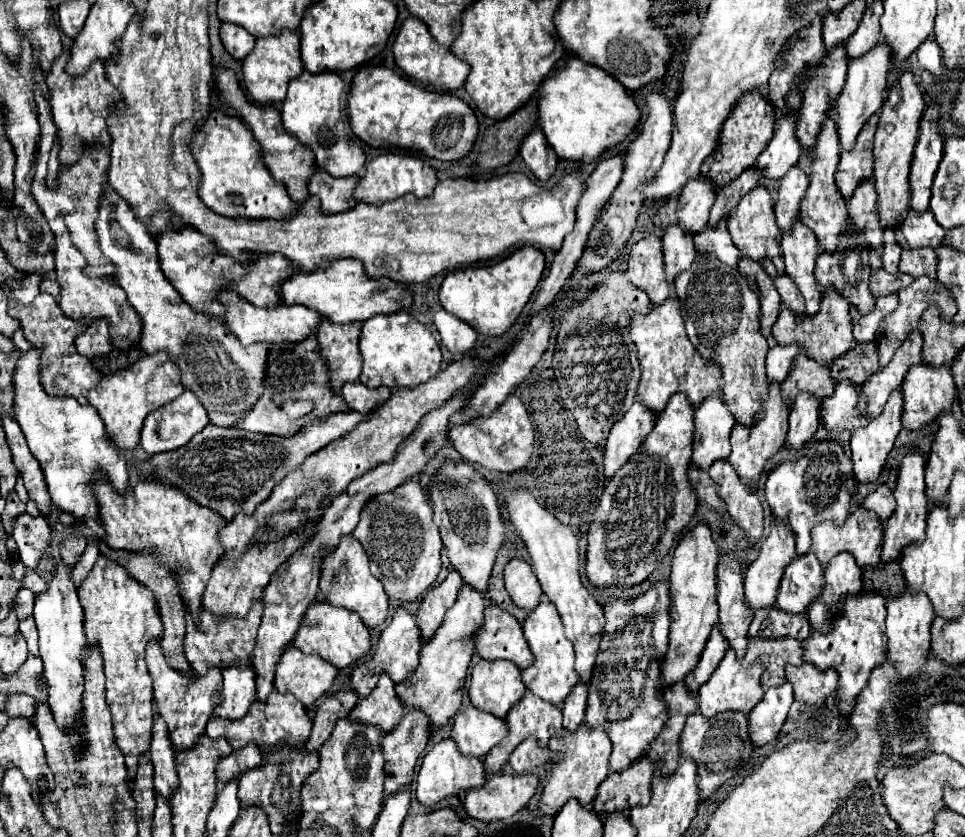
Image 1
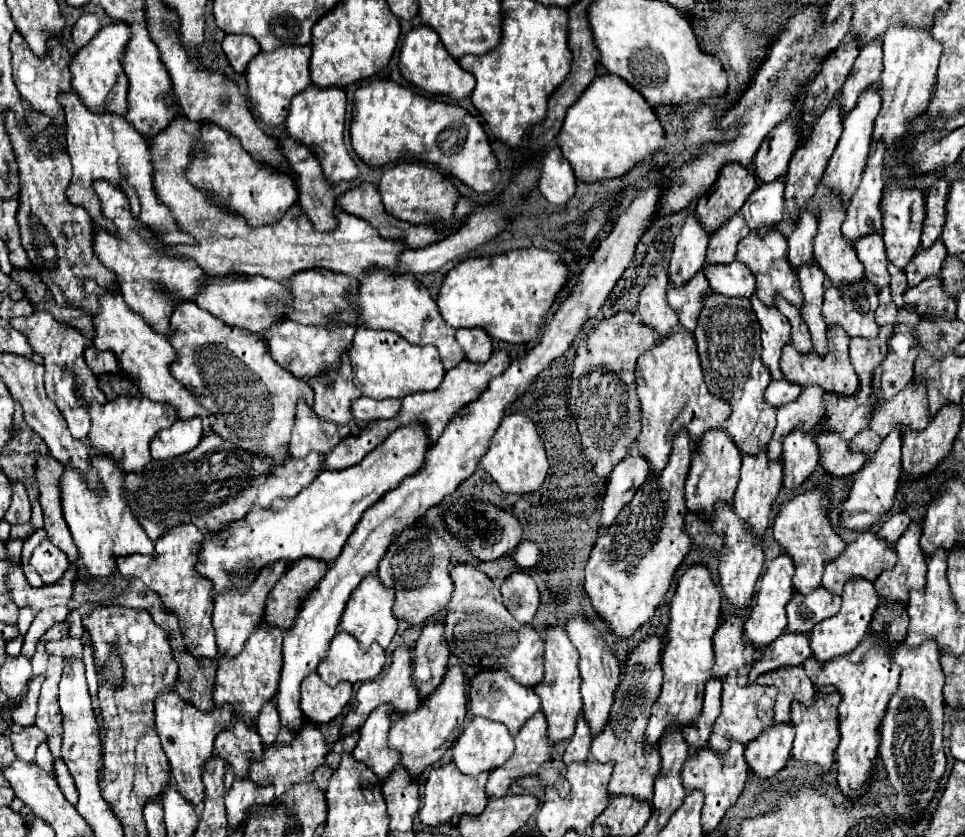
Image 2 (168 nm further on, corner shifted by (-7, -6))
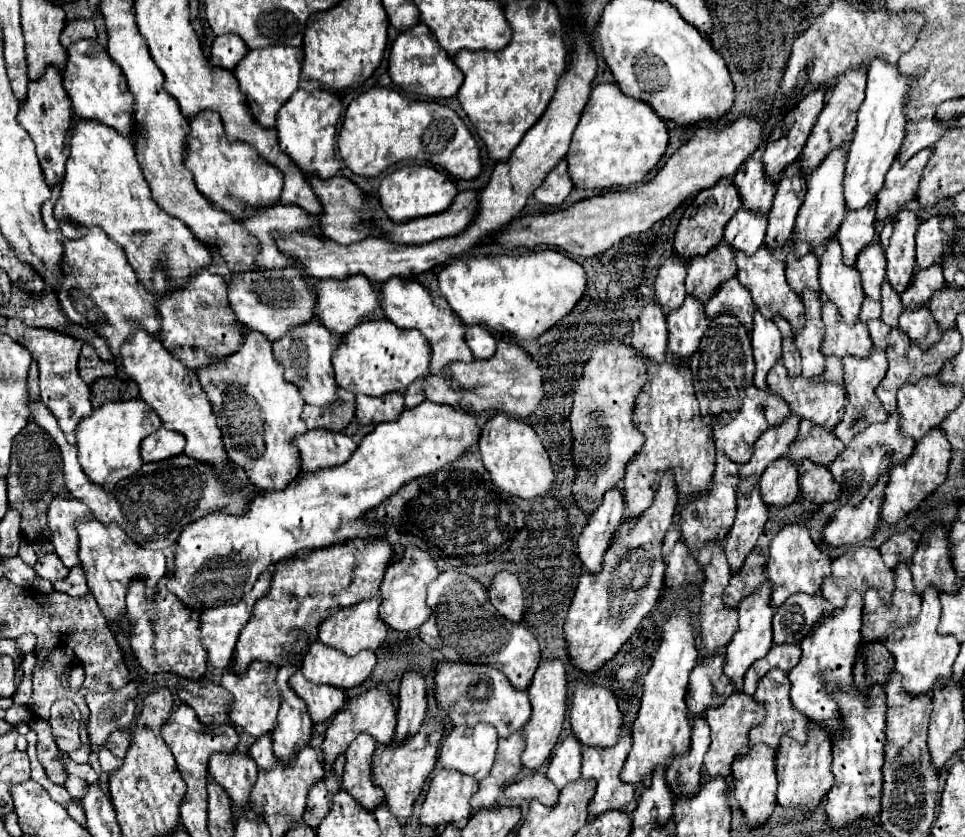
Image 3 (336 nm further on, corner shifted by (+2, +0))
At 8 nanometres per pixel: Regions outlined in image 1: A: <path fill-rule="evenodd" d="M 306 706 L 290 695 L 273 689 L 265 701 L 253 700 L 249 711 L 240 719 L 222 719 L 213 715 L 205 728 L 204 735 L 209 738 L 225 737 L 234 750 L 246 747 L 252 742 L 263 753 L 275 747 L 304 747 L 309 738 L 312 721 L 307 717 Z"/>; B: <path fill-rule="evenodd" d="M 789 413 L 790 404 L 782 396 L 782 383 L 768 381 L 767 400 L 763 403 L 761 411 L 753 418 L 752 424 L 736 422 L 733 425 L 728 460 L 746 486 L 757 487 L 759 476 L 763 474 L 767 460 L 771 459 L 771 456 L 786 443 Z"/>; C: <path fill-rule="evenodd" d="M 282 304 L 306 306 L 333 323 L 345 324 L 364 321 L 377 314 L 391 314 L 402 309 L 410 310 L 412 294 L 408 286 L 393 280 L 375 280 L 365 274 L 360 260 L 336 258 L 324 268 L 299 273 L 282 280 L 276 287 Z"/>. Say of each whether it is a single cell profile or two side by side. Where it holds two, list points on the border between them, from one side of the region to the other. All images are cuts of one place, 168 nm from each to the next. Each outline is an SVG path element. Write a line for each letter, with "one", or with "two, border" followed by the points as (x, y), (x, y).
A: one
B: one
C: one

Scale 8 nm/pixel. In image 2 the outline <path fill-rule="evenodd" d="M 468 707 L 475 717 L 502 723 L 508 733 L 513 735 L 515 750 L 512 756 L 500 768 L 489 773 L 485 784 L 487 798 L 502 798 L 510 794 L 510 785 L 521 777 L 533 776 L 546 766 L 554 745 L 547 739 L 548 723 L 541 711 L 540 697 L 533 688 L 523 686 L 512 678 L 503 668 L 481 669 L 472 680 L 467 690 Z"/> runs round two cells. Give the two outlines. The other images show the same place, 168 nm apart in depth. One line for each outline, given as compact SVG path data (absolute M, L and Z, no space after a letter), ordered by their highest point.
M503 668L481 669L472 680L467 690L468 707L475 717L502 723L508 733L516 737L526 721L537 712L541 712L540 697L533 688L523 686L512 678Z
M542 711L537 712L536 715L525 722L524 727L514 737L515 750L510 759L500 768L496 768L496 770L489 773L488 781L485 784L485 792L488 799L502 798L504 795L509 795L509 787L514 781L521 777L533 776L546 766L545 764L549 760L552 750L554 750L554 745L550 745L550 742L548 742L547 731L548 723Z

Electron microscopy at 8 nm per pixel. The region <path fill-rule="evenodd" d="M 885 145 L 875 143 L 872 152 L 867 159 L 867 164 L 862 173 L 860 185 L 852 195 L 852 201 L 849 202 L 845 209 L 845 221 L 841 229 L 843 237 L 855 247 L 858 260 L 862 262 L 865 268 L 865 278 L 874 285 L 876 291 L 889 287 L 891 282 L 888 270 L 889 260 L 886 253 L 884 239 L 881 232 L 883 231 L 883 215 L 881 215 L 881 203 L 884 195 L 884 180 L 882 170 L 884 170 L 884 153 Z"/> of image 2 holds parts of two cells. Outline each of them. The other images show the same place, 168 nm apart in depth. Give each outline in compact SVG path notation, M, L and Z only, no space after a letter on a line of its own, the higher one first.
M880 142L874 144L860 185L845 209L845 221L841 232L852 247L855 247L857 239L883 231L881 203L885 189L882 179L882 170L885 168L884 152L885 145Z
M881 233L865 235L857 239L855 245L858 260L865 268L865 278L874 285L876 291L889 287L889 260Z

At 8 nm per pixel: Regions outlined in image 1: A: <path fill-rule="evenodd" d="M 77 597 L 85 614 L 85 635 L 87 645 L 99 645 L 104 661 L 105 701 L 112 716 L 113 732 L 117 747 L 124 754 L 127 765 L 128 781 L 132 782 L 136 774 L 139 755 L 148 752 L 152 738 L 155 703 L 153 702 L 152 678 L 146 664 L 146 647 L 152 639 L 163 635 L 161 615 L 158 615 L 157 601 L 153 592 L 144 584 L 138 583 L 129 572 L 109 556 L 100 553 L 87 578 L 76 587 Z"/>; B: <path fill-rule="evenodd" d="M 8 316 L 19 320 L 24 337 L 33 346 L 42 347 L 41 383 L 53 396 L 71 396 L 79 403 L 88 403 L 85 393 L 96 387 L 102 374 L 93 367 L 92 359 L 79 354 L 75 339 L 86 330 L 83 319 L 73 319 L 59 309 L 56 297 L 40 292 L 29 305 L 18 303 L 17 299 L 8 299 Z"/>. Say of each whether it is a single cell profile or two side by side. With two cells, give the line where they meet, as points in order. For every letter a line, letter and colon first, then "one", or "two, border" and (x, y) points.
A: one
B: one

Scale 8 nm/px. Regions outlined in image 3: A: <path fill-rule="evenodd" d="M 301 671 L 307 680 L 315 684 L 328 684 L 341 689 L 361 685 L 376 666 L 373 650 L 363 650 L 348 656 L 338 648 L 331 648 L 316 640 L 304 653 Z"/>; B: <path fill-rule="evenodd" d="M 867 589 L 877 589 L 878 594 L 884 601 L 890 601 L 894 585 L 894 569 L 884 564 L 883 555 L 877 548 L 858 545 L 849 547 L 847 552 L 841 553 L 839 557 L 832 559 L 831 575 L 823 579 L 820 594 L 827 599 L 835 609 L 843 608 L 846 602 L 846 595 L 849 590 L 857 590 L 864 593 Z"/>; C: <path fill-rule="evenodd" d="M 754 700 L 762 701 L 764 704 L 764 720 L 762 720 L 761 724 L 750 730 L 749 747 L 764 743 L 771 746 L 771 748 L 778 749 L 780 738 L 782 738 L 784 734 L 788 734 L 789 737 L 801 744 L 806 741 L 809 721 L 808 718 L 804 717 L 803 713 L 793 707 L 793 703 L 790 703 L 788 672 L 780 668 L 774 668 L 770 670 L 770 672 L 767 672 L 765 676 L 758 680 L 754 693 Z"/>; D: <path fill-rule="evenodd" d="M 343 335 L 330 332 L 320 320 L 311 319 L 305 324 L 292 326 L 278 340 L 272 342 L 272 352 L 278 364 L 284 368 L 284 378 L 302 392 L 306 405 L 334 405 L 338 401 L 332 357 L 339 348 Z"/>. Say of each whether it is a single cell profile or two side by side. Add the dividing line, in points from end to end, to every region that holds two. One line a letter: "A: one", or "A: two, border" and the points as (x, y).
A: one
B: one
C: one
D: one

